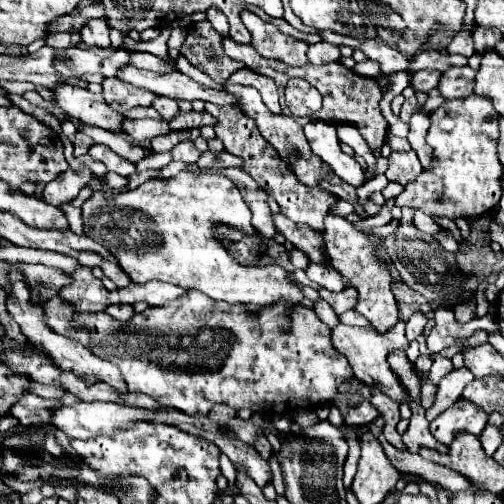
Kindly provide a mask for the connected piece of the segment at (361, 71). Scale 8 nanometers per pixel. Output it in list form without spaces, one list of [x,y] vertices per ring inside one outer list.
[[[367,59],[363,67],[353,67],[353,71],[355,71],[357,75],[365,75],[365,77],[371,77],[371,79],[373,79],[375,75],[379,75],[379,65],[377,65],[375,61]]]

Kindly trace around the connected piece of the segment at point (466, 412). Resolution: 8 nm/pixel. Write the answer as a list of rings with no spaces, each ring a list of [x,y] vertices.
[[[461,399],[453,407],[445,409],[435,421],[431,421],[431,433],[439,443],[451,445],[451,439],[455,439],[455,435],[461,431],[479,437],[487,425],[487,417],[489,415],[485,415],[481,407]]]

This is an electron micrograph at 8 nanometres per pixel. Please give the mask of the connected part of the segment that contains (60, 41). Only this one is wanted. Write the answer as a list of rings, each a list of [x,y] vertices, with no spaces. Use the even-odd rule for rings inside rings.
[[[73,30],[65,33],[48,35],[46,45],[55,49],[65,49],[70,46],[71,35],[77,31]]]

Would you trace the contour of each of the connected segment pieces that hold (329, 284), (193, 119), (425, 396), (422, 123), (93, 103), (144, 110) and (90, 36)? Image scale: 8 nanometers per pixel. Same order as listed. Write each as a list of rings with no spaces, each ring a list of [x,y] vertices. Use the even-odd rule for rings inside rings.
[[[311,263],[307,269],[307,277],[313,283],[317,283],[319,287],[329,289],[329,291],[343,291],[345,289],[341,277],[337,275],[337,271],[333,271],[333,267],[323,267],[323,265]]]
[[[195,111],[179,113],[173,121],[169,121],[169,127],[173,131],[183,131],[183,129],[193,129],[193,127],[205,127],[205,125],[215,127],[215,119],[207,111],[205,113],[195,113]]]
[[[419,371],[419,377],[423,377],[423,383],[421,383],[421,391],[419,391],[419,403],[429,409],[435,401],[435,393],[437,393],[437,385],[429,381],[429,373],[423,373]]]
[[[415,91],[415,97],[417,97],[417,111],[411,115],[407,141],[411,143],[411,149],[417,151],[419,161],[423,163],[423,167],[429,169],[429,165],[431,165],[431,147],[427,145],[425,137],[427,137],[427,131],[431,127],[431,119],[429,119],[429,113],[423,111],[423,105],[427,101],[427,93],[425,91]]]
[[[73,85],[57,87],[55,95],[59,107],[73,119],[79,119],[87,125],[97,125],[107,131],[123,131],[121,123],[125,117],[117,111],[111,111],[103,95],[95,95],[87,89],[79,89]]]
[[[135,107],[131,111],[127,111],[125,115],[127,119],[143,119],[143,117],[151,117],[151,119],[159,119],[159,113],[153,107]]]
[[[91,19],[83,29],[83,43],[89,47],[109,47],[109,27],[105,23],[105,19]]]

